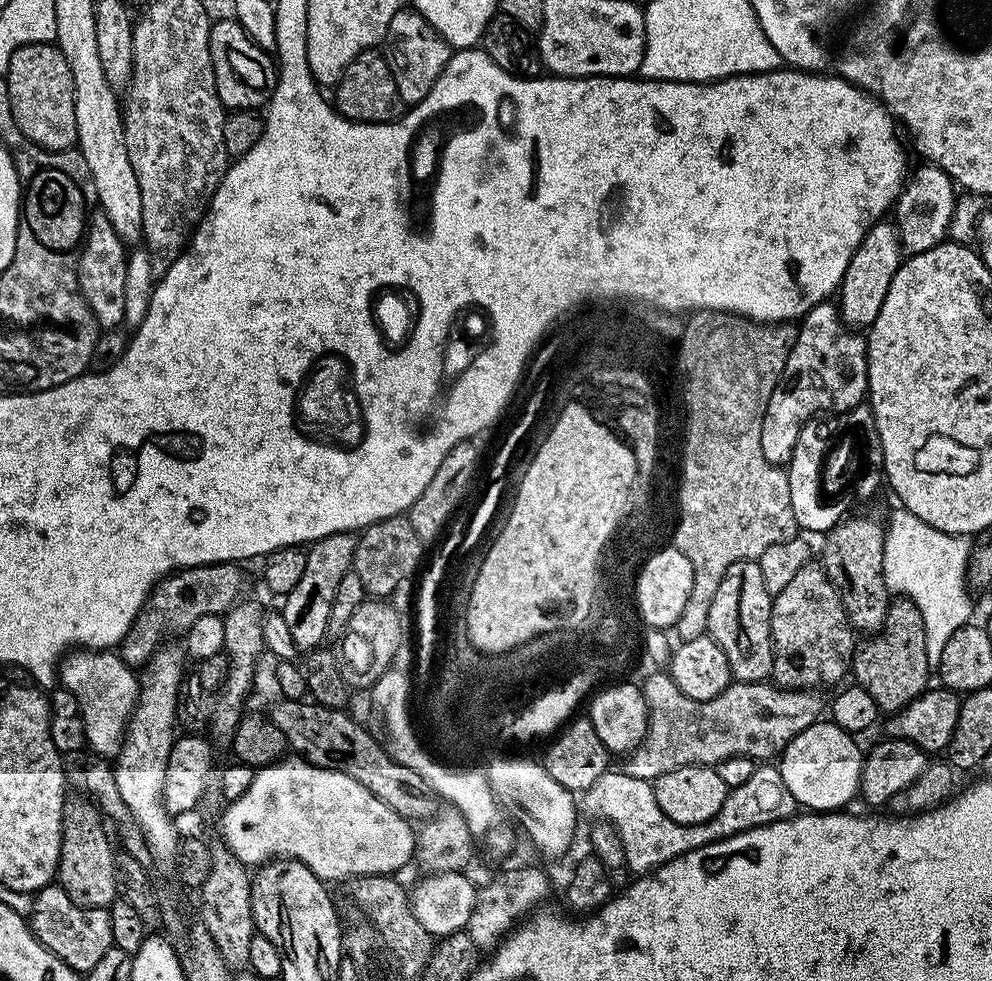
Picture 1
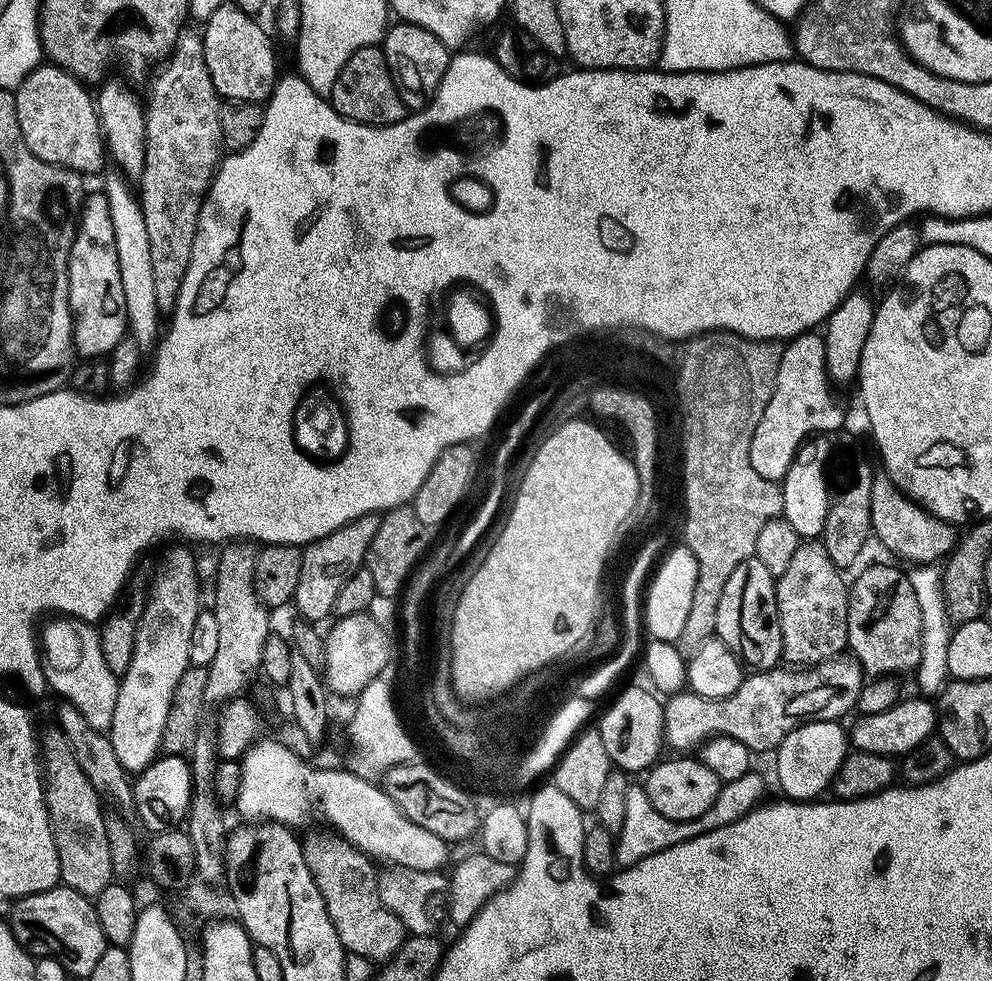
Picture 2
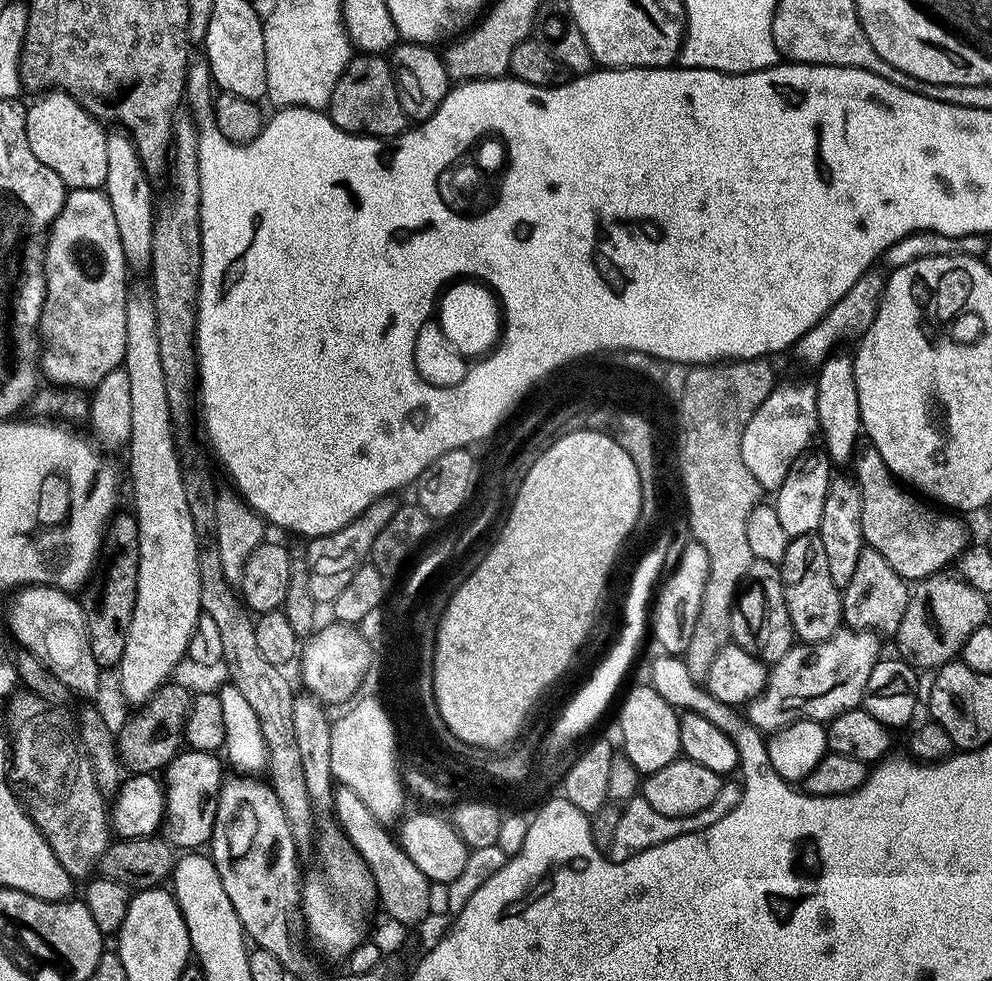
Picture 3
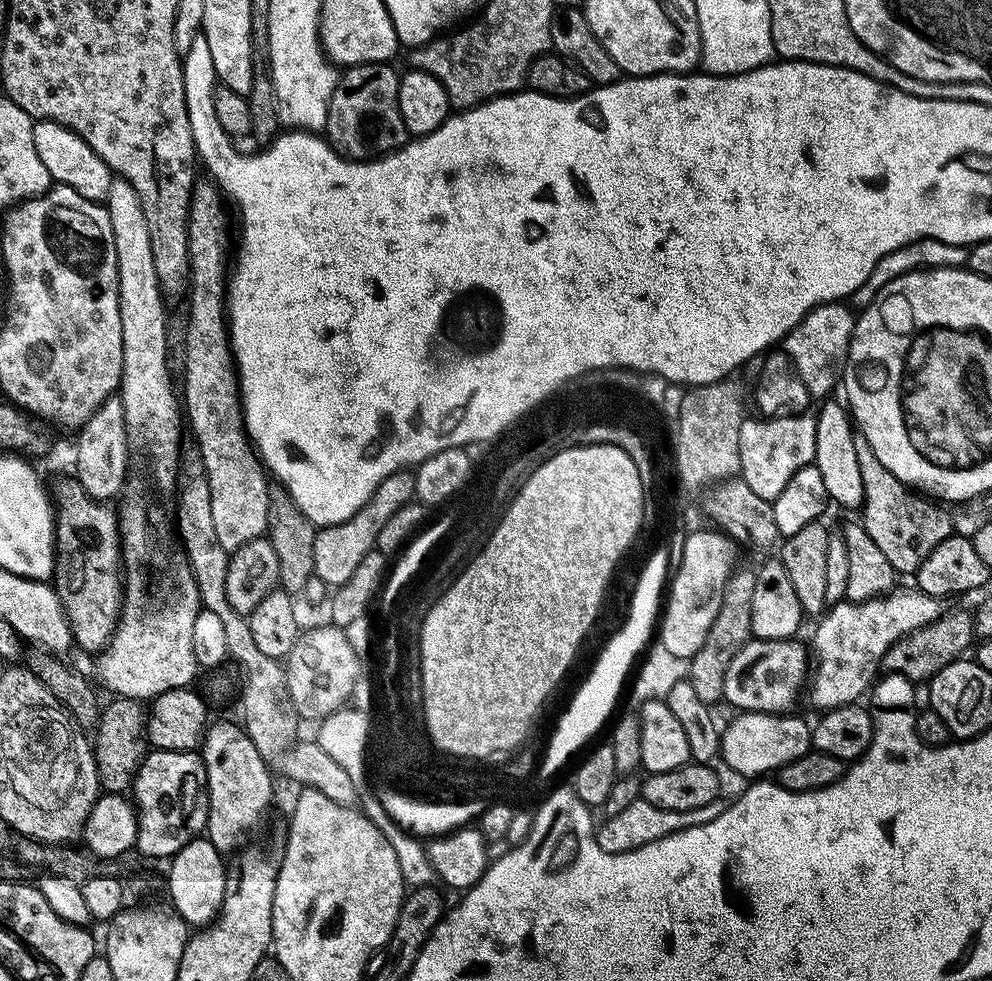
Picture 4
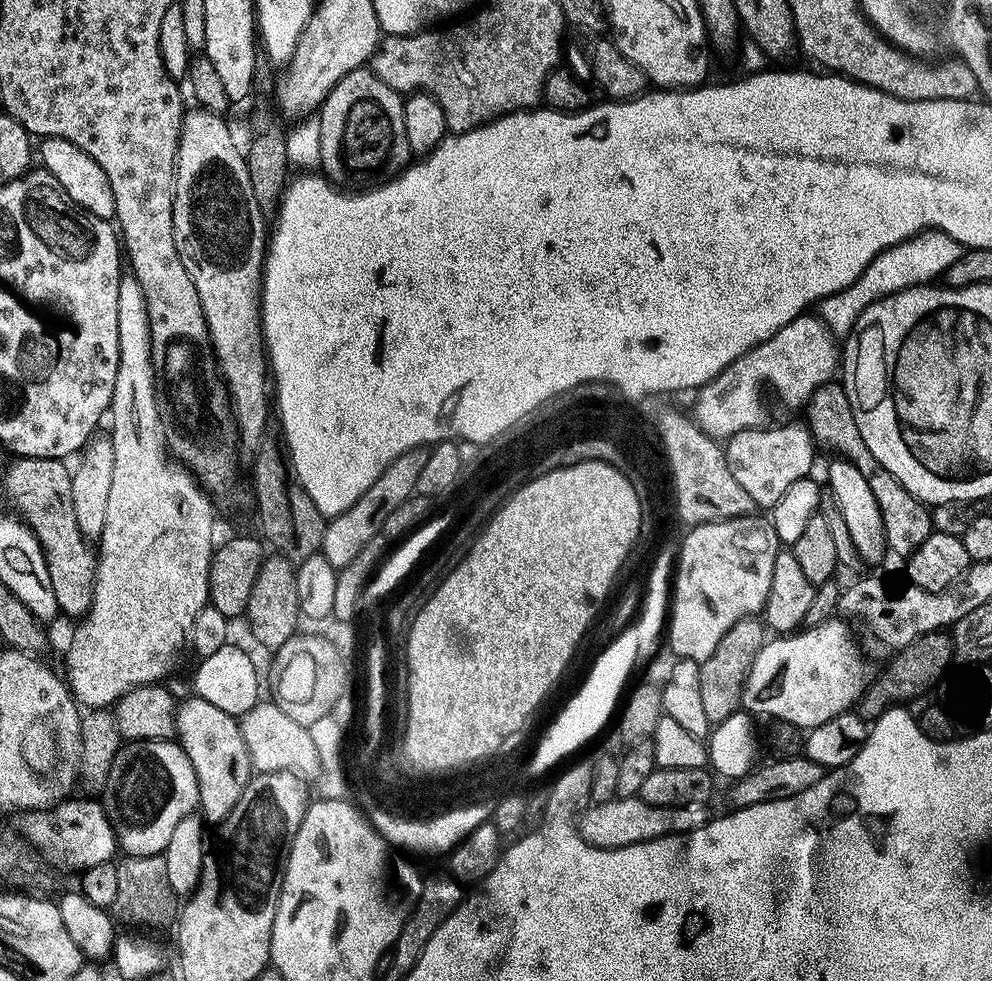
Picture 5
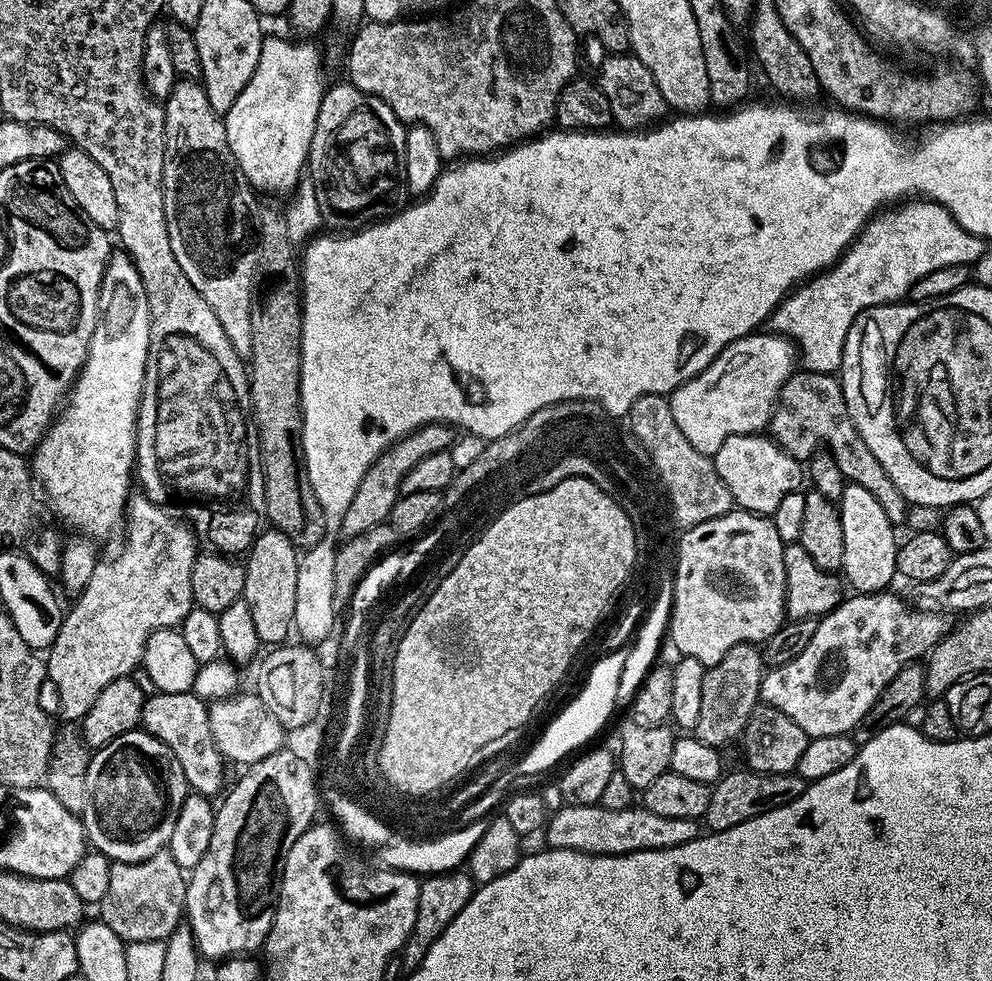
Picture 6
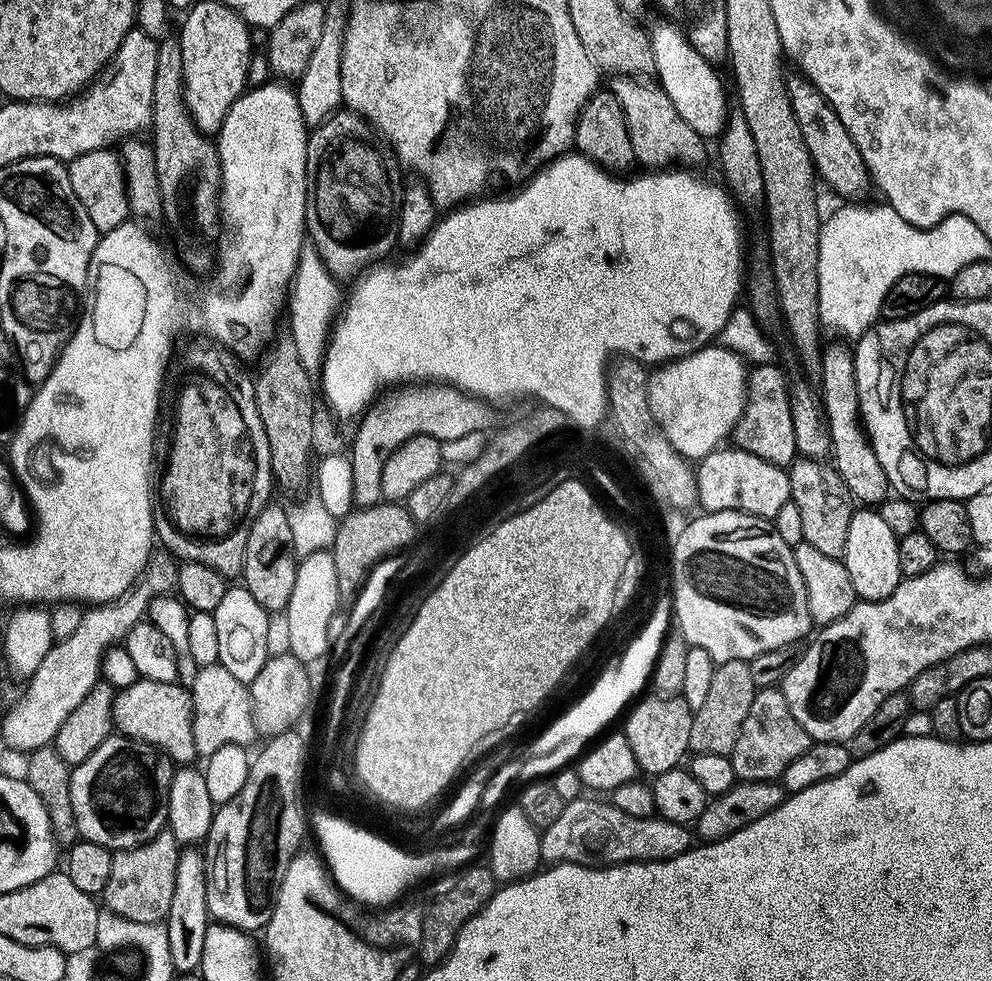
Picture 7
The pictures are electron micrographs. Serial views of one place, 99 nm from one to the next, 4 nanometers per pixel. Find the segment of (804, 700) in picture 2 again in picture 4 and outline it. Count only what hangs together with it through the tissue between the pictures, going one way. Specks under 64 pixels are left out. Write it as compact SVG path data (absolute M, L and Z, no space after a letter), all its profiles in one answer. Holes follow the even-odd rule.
M915 586L903 588L897 587L891 592L877 596L874 600L854 601L843 599L839 604L829 607L827 611L819 617L820 625L816 628L816 633L812 636L810 652L814 657L814 667L810 672L810 679L806 684L806 700L819 710L837 708L843 704L854 704L861 699L860 695L867 693L871 689L878 673L884 663L884 655L894 646L896 640L900 640L906 634L922 626L934 622L946 611L945 601L939 596L931 596L921 592Z

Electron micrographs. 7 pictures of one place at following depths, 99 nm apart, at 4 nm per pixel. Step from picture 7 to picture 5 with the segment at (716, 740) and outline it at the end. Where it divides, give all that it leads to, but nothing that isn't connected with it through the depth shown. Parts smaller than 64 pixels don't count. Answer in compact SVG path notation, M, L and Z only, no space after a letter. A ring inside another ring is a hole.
M745 618L729 624L724 628L718 646L714 646L714 654L710 654L710 658L702 661L700 688L709 725L715 726L726 722L734 713L741 711L740 699L744 689L744 679L748 677L748 671L758 650L766 643L764 632L766 633L765 625L756 618Z

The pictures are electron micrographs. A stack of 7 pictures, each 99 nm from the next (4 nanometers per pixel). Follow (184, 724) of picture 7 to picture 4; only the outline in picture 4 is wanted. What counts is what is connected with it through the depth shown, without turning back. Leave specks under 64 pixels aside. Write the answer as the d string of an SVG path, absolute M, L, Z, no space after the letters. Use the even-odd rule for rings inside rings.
M224 720L221 724L209 723L208 731L204 734L202 755L206 766L206 778L208 779L208 826L206 838L222 854L232 854L241 847L244 832L256 828L260 819L268 812L272 804L272 776L268 773L269 761L258 754L254 742L250 742L248 735L244 733L239 723L231 724Z

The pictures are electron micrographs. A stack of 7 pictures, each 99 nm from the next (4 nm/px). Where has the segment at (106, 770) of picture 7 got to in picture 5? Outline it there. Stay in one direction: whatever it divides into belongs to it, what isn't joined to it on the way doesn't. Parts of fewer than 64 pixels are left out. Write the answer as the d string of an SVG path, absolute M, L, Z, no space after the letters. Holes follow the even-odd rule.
M175 739L133 740L121 745L116 752L114 762L111 763L108 783L102 803L115 831L117 847L130 856L161 855L184 819L193 815L200 807L198 774L194 774L190 758Z

